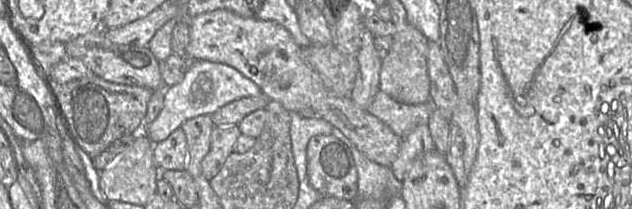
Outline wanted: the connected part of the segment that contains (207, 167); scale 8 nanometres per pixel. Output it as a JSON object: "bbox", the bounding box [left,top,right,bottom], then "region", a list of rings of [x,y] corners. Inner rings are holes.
{"bbox":[201,125,240,181],"region":[[[238,125],[214,126],[210,137],[210,149],[201,163],[202,174],[207,180],[210,181],[221,170],[240,135]]]}

